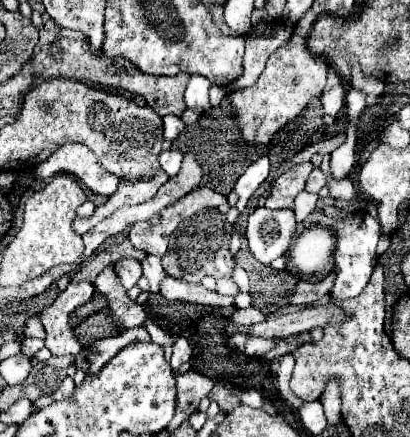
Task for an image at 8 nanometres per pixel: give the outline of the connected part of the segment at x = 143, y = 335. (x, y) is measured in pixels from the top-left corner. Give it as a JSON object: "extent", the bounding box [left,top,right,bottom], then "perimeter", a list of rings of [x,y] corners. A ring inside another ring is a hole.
{"extent":[88,327,150,375],"perimeter":[[[134,327],[134,329],[124,329],[122,333],[114,337],[104,337],[94,341],[88,349],[88,373],[96,375],[104,369],[106,361],[110,361],[118,351],[122,351],[126,345],[136,343],[136,341],[150,341],[150,335],[144,327]]]}

